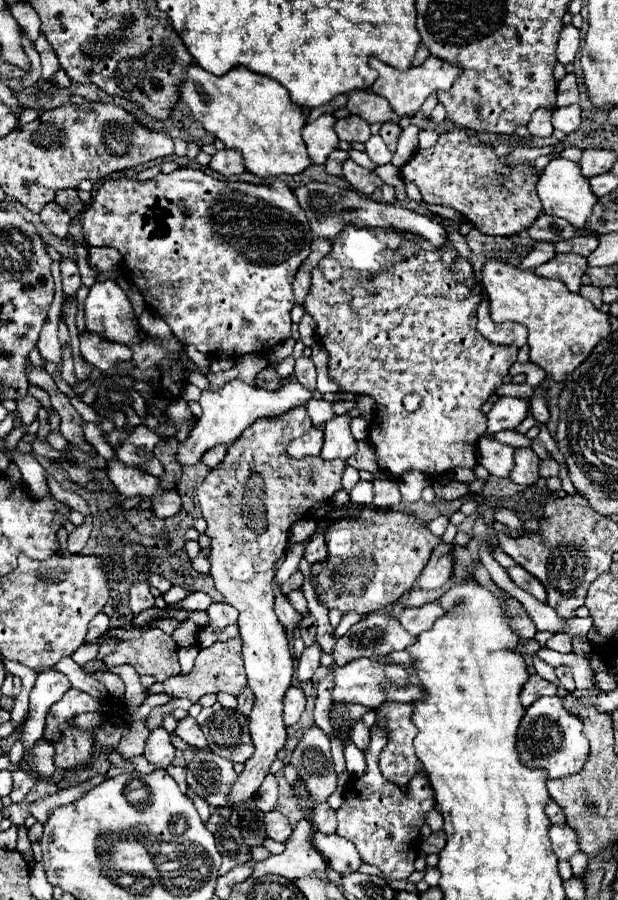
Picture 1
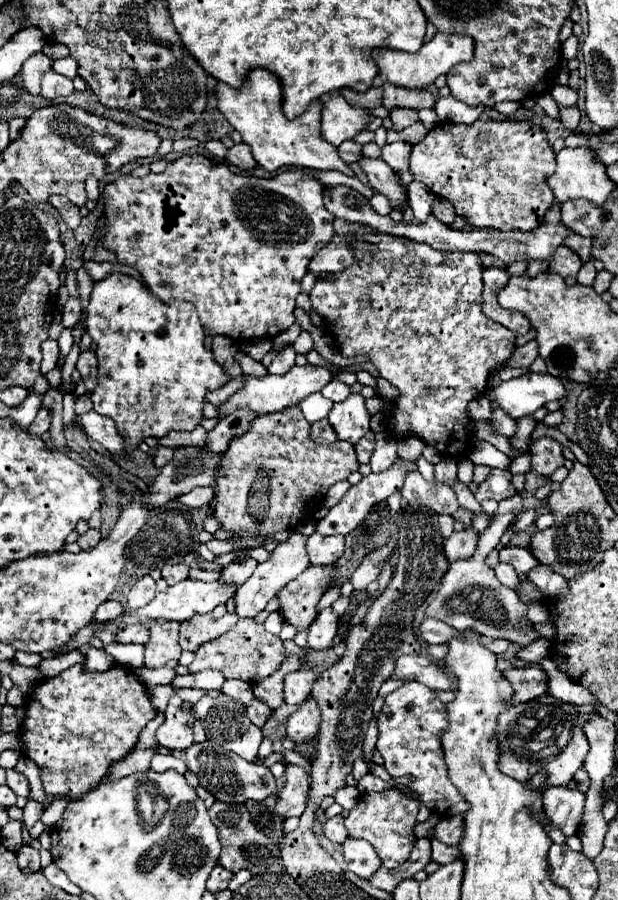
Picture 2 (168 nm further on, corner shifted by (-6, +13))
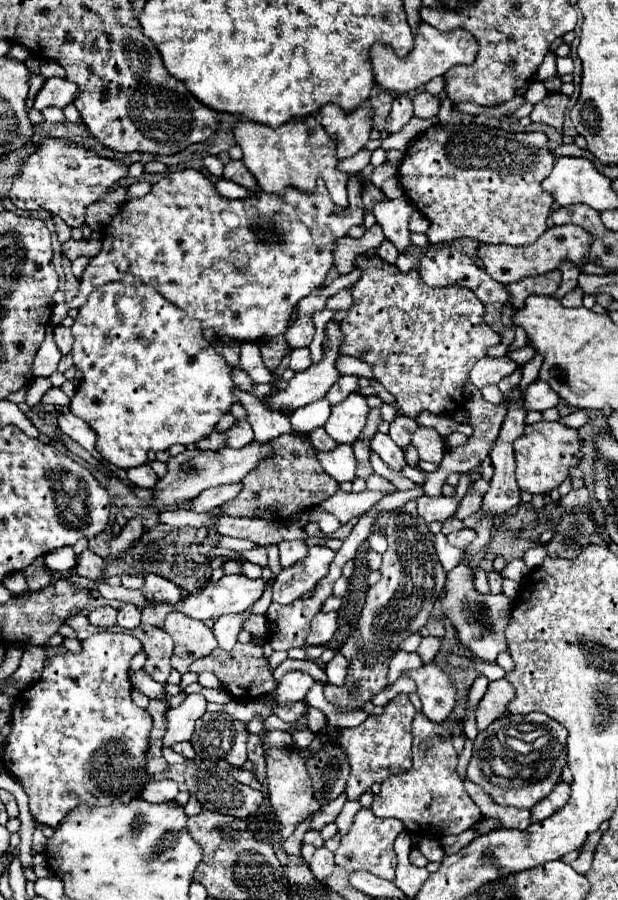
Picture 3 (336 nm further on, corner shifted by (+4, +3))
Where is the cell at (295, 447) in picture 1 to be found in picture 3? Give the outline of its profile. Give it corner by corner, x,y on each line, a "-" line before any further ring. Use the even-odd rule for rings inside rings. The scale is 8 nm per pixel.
318,427
318,429
314,429
314,431
310,433
310,443
312,443
314,449
318,449
318,451
332,451
332,449
338,445
332,437
328,437
328,433
324,431
324,427

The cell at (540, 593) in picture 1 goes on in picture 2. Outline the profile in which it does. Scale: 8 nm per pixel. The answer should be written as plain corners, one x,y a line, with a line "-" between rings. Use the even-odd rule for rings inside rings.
520,547
500,549
500,563
514,565
516,571
522,571
522,575
526,575
528,571
532,571
538,565
536,557
528,549
520,549

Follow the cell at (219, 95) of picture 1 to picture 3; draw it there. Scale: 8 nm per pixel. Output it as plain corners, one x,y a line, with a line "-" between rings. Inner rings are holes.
302,117
284,123
280,129
270,129
254,121
236,121
232,127
234,139
242,149
242,163
256,177
258,185
266,193
282,193
286,187
298,187
302,191
314,191
316,181
322,179
328,187
332,201
340,207
348,207
346,183
348,175
336,169
338,159
334,157
334,141
316,117

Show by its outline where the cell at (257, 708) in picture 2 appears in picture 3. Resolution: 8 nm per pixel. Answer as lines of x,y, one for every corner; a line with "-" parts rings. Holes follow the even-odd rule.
248,733
248,759
256,765
258,781
264,785
262,793
266,793
266,779
264,779
264,773
266,773
264,765
266,765
266,761
264,761
264,749
262,749
262,741
260,741
260,737
254,735
254,733

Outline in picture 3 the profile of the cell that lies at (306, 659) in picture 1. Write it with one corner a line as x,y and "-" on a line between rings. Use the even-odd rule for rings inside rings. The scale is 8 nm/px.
318,613
312,619
312,631
306,637
306,645
328,645
336,631
336,613

